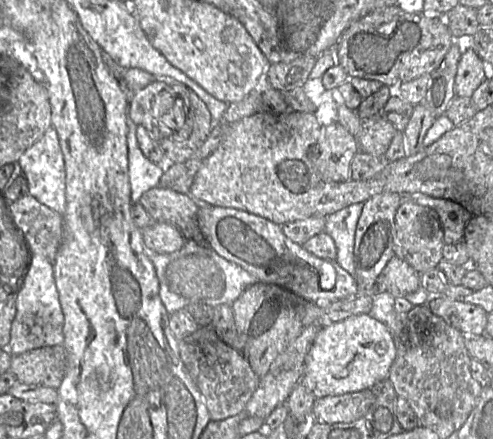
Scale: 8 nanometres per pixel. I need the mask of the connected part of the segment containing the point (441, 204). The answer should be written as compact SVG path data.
M424 193L411 195L416 203L434 209L440 218L445 244L463 240L464 230L473 215L462 205L448 199L435 198Z

